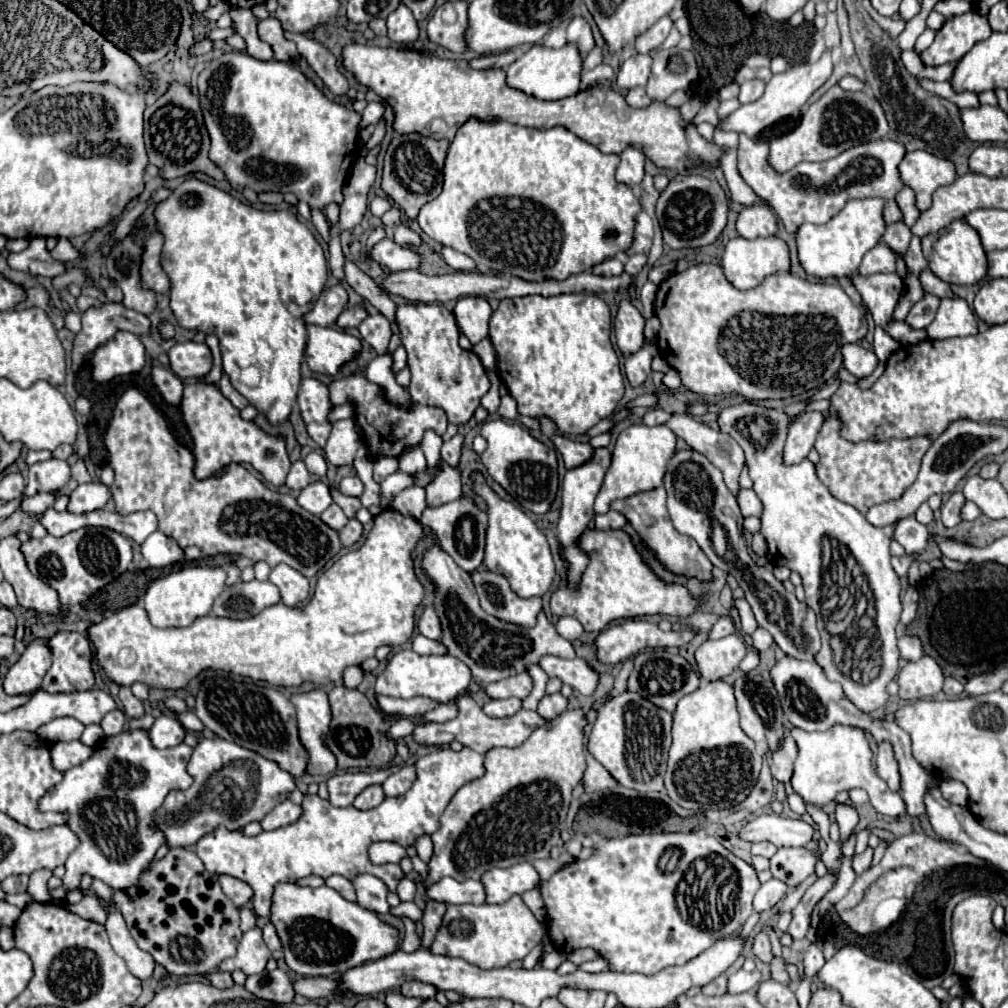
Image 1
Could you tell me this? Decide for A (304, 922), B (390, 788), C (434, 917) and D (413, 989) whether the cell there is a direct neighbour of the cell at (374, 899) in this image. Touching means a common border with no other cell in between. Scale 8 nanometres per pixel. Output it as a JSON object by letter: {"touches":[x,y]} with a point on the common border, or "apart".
{"A":{"touches":[366,908]},"B":"apart","C":"apart","D":"apart"}

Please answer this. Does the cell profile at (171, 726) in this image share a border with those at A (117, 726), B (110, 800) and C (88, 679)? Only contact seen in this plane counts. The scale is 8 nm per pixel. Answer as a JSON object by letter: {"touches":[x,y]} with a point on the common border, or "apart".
{"A":"apart","B":{"touches":[157,747]},"C":"apart"}

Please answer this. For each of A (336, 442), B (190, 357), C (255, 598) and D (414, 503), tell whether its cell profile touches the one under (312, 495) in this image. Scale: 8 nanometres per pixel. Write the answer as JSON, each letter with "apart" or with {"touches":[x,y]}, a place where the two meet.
{"A":"apart","B":"apart","C":"apart","D":"apart"}

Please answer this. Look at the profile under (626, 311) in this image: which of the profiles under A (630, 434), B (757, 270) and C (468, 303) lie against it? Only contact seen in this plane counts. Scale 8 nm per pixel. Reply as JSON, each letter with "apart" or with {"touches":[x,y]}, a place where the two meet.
{"A":"apart","B":"apart","C":"apart"}

